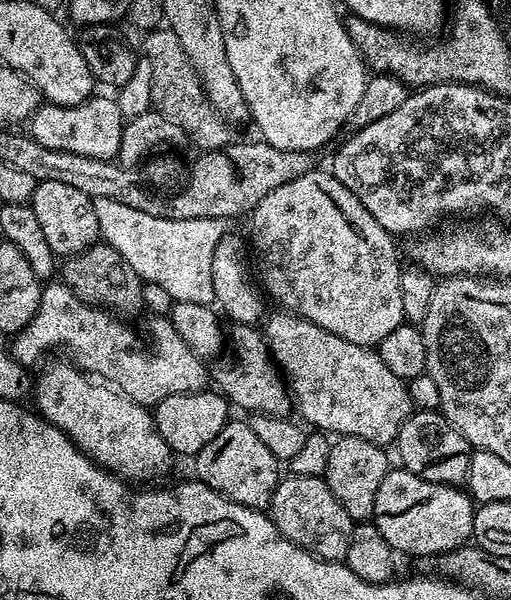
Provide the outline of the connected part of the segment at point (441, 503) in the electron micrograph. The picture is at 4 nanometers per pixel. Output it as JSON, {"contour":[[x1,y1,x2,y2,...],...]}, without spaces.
{"contour":[[391,468,388,469,385,480,381,480,381,488,377,488,373,521,381,536,385,536,385,540,389,540,391,547,400,555,412,554,415,558,427,560,434,555,456,550,458,546,466,546,472,541,476,509,476,503,466,489,437,484,408,470]]}

